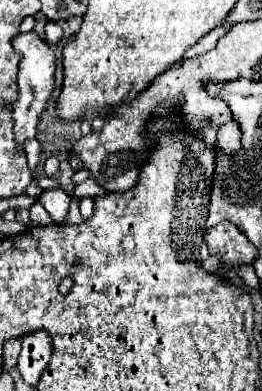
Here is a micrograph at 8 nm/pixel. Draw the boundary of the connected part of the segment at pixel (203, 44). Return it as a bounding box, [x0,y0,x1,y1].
[183,26,227,58]

